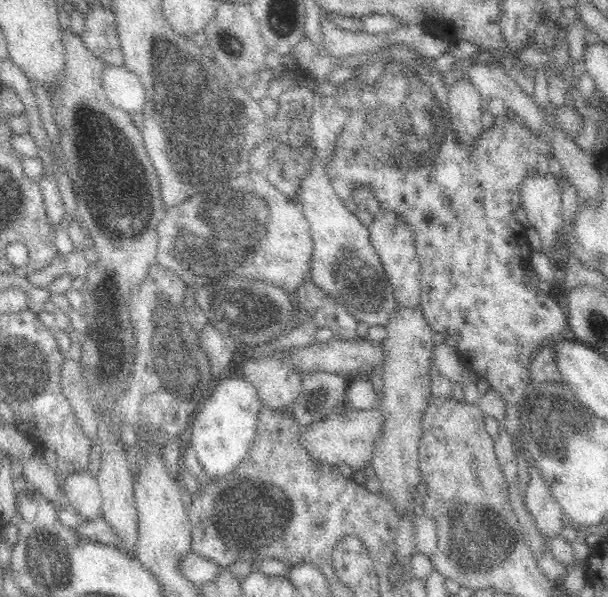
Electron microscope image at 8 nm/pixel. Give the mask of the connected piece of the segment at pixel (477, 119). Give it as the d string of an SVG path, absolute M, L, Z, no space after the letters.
M464 76L447 85L448 111L452 120L452 130L460 134L465 143L476 141L476 137L483 130L481 115L484 112L484 101L476 84Z

